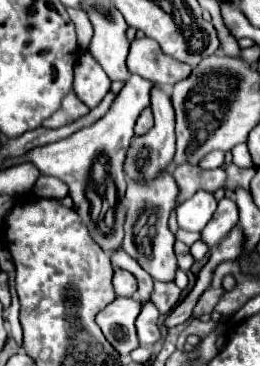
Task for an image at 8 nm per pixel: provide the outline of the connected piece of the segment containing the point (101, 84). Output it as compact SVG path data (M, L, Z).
M84 50L78 58L74 90L88 108L98 106L98 102L110 92L110 78L88 50Z

